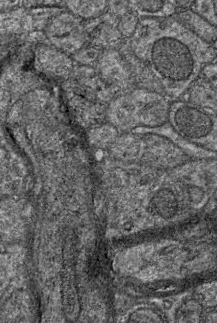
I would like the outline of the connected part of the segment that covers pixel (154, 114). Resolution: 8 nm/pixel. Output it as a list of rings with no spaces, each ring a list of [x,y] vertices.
[[[135,87],[109,102],[106,121],[120,133],[131,132],[137,126],[160,126],[168,121],[169,107],[170,99],[164,94]]]

